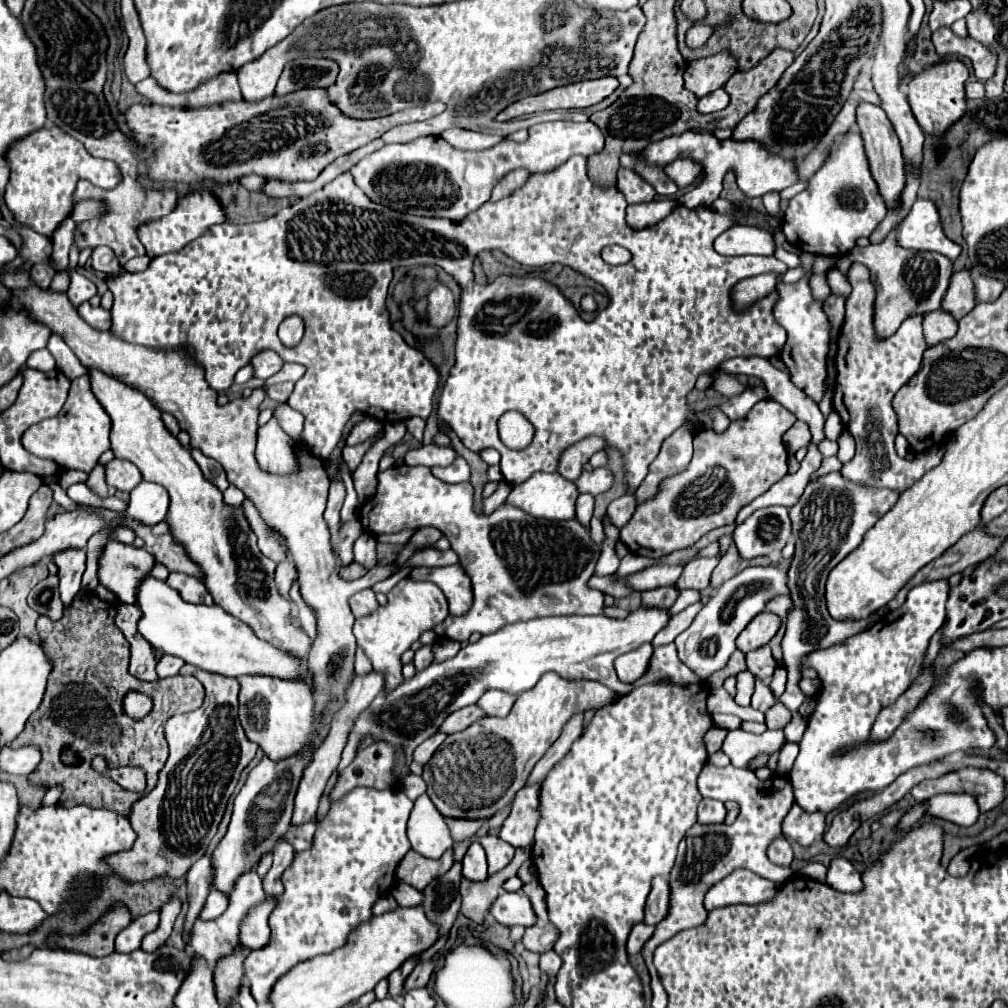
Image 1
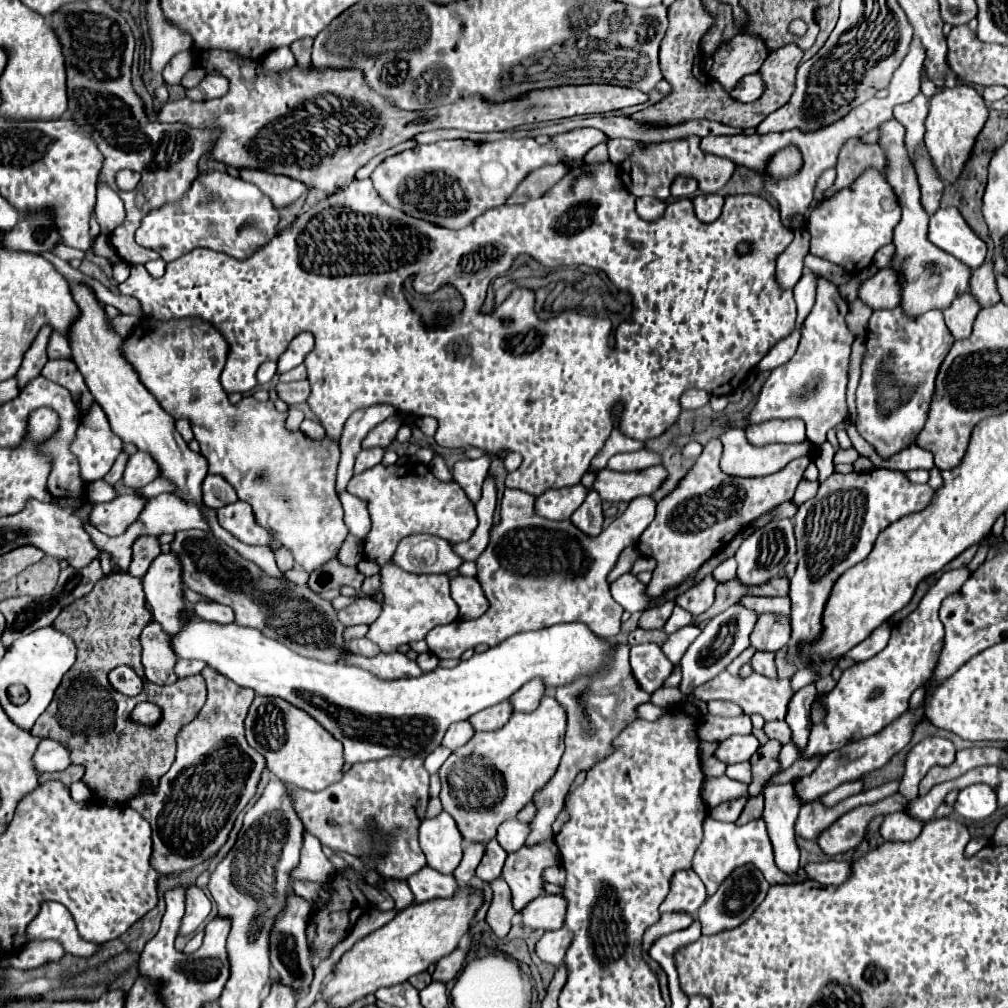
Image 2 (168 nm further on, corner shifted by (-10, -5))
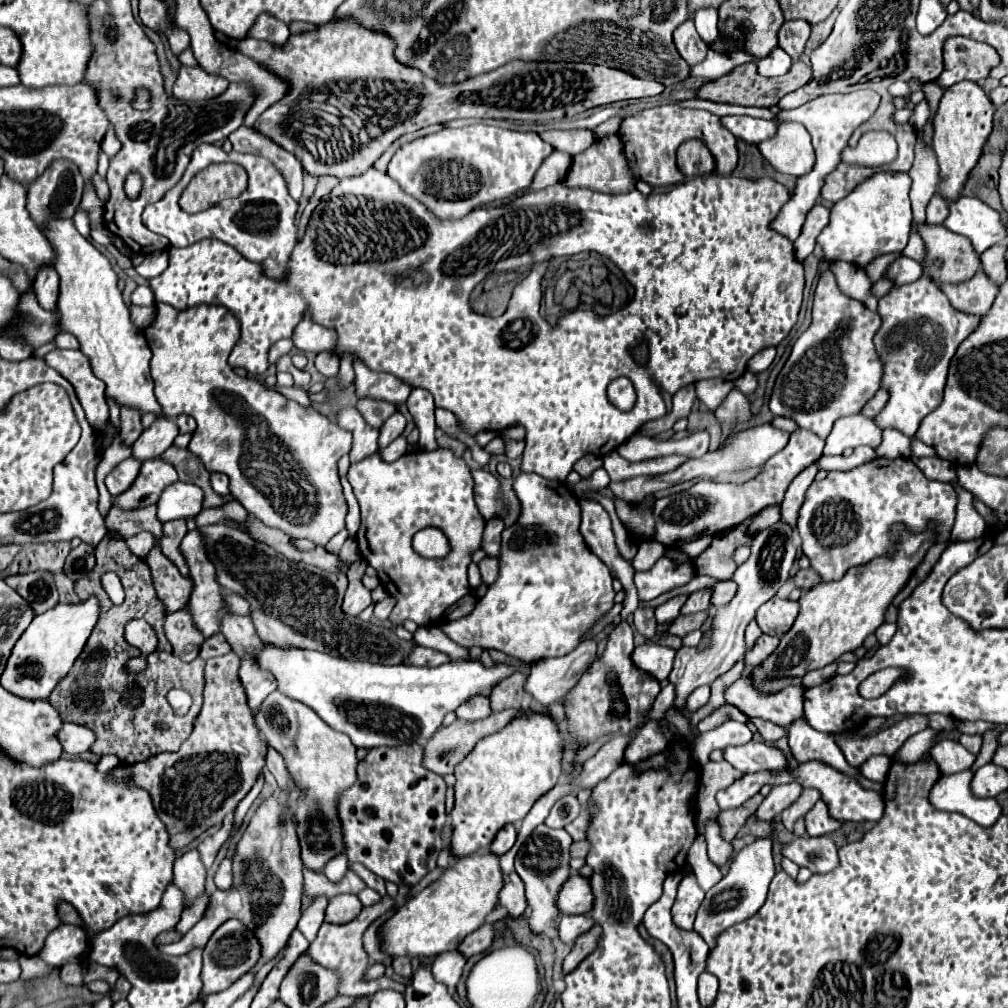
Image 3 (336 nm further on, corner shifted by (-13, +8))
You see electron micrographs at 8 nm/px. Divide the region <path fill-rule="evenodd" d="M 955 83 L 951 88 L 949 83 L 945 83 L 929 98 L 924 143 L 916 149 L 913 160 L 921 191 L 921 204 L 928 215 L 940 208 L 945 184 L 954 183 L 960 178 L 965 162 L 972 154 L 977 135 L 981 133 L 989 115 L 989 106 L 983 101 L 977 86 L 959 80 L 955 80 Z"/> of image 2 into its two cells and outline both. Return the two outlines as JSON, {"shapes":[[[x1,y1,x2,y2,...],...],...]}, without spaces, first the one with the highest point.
{"shapes":[[[955,80,955,86,949,83,937,89,928,100,928,115,925,120,924,144,933,161,937,175,944,183,954,183,960,178,965,162,972,154,977,135,981,133,989,115,989,106,983,101,977,86]],[[924,143,916,149,913,163,921,191,921,204,926,214,932,215,940,208,945,183,938,177,937,169,934,169,933,161,930,161,929,152]]]}

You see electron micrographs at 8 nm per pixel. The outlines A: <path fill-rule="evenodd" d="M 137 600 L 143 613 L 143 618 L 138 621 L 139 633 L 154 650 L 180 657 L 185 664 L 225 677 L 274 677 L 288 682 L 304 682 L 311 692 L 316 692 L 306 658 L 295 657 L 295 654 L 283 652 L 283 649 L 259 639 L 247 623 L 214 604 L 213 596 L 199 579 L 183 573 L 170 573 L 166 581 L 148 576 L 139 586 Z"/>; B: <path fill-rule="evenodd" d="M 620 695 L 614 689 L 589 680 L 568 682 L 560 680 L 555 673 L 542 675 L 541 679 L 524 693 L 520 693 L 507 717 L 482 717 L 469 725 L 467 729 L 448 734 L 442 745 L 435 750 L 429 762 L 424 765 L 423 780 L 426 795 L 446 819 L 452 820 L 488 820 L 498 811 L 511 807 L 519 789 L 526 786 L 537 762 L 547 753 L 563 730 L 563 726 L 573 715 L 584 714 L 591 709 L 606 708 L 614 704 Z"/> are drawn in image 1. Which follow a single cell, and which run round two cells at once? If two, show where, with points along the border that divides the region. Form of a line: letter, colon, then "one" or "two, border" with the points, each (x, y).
A: two, border (166, 581), (184, 600), (192, 603), (213, 604)
B: one

